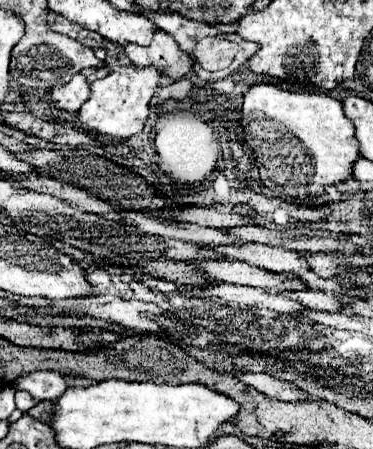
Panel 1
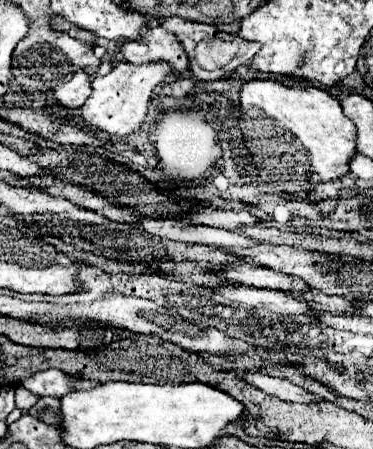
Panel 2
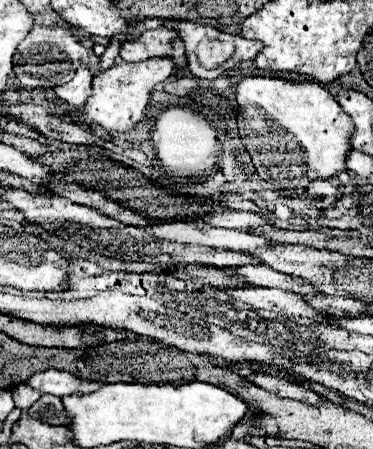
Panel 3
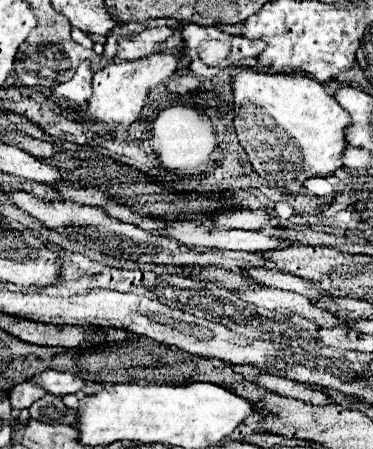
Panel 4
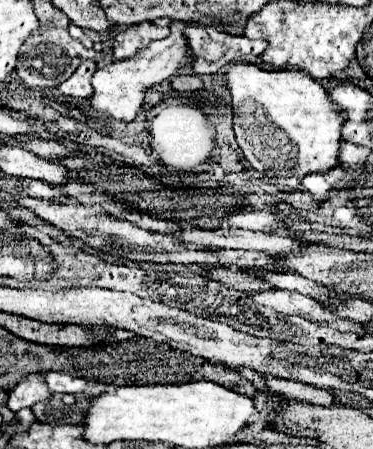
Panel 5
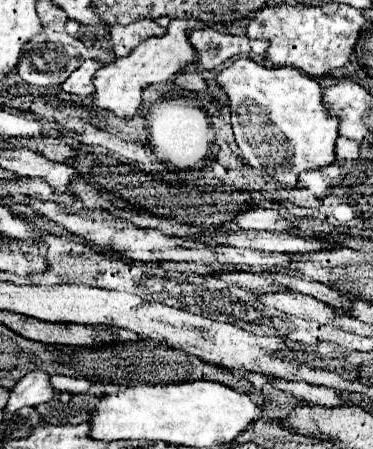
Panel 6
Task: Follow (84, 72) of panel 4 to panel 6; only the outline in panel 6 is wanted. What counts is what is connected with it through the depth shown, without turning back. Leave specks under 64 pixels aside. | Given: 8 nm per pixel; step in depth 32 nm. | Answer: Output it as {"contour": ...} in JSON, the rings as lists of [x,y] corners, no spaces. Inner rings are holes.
{"contour":[[[84,60],[78,70],[74,70],[64,82],[62,90],[78,96],[90,96],[92,94],[92,80],[96,70],[100,70],[104,64],[98,60]]]}

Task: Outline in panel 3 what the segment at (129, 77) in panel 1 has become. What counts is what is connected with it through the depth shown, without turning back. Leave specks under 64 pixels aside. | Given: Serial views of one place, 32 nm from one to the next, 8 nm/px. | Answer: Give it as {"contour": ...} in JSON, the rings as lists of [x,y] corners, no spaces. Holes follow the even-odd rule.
{"contour":[[[152,58],[142,62],[124,62],[118,60],[106,72],[98,72],[92,80],[92,96],[84,104],[84,114],[88,124],[100,124],[108,132],[128,132],[132,130],[142,118],[144,108],[148,104],[150,92],[172,76],[176,64],[172,58]]]}

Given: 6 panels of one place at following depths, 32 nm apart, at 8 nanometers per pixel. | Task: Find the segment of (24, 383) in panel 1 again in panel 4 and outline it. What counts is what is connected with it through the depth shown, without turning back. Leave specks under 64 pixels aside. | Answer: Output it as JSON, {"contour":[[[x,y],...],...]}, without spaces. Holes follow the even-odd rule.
{"contour":[[[48,370],[44,374],[38,374],[36,376],[40,386],[48,388],[50,394],[58,394],[58,396],[64,396],[64,394],[80,394],[86,386],[86,382],[68,372],[56,372],[56,370]]]}

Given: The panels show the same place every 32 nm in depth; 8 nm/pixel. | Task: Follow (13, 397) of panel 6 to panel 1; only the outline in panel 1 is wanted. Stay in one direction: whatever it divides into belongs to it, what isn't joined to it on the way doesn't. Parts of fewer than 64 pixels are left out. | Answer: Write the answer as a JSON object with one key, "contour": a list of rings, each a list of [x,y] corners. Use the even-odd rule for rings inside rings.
{"contour":[[[16,390],[16,408],[22,412],[28,412],[36,404],[36,398],[32,398],[26,390]]]}

